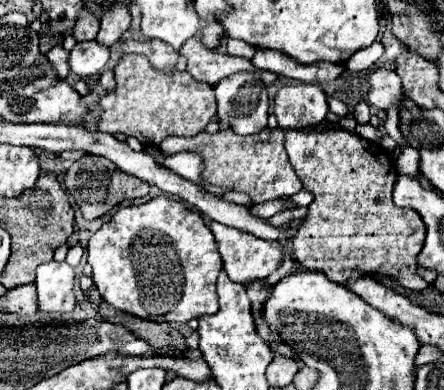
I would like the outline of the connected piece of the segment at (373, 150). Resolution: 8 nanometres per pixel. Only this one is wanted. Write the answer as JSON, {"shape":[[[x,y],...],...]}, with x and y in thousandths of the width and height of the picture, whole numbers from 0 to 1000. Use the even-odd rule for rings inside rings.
{"shape":[[[644,333],[644,390],[653,421],[662,426],[685,487],[707,497],[707,518],[694,528],[694,549],[676,574],[667,605],[658,610],[662,662],[680,687],[730,692],[730,703],[770,733],[806,718],[820,703],[865,703],[892,713],[905,733],[923,744],[955,744],[964,723],[937,708],[937,656],[950,641],[959,610],[959,579],[937,538],[896,533],[883,518],[883,482],[892,467],[892,421],[878,410],[874,390],[847,364],[820,359],[815,349],[775,333]]]}

